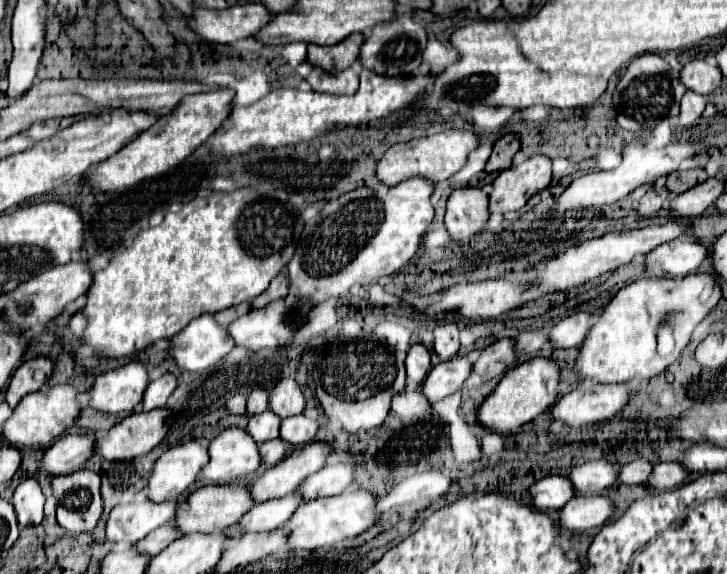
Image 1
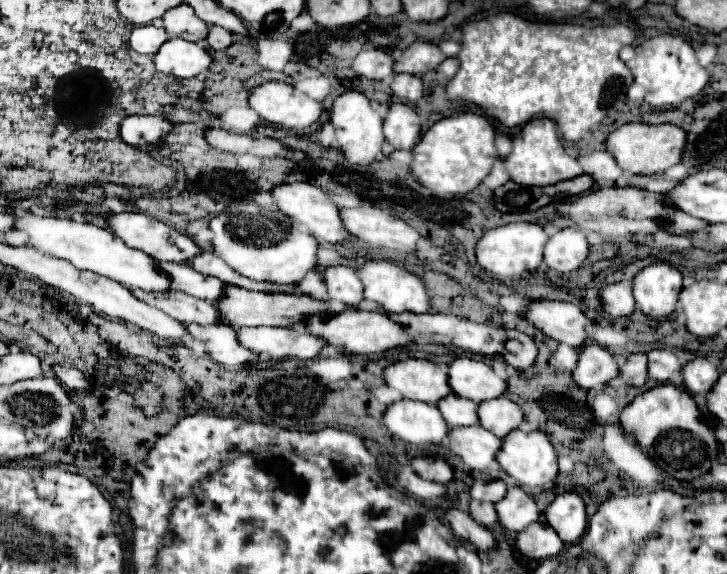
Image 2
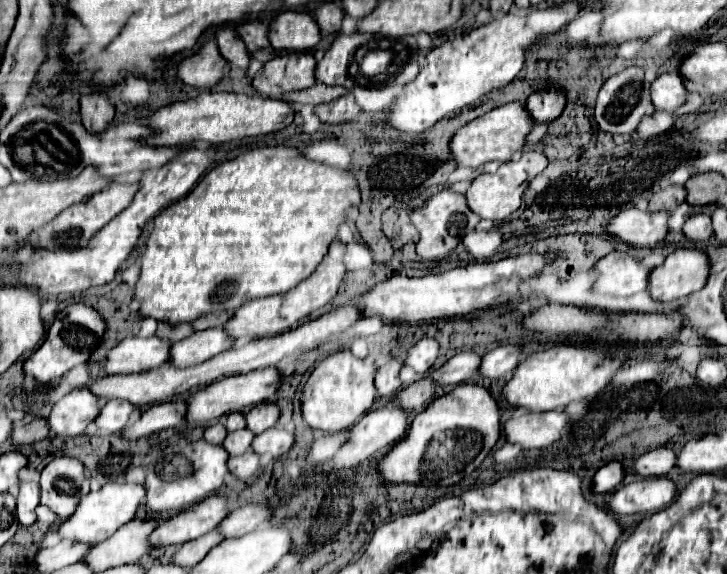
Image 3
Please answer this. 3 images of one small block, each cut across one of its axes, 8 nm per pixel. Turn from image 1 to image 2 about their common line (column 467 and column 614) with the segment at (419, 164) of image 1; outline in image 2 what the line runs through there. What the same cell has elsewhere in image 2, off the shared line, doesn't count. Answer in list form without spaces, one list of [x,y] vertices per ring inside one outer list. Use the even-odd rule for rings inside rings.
[[[624,124],[618,130],[608,134],[606,140],[606,150],[614,156],[616,164],[630,174],[658,174],[668,170],[670,166],[680,162],[682,156],[682,148],[684,148],[684,140],[686,134],[682,128],[678,126],[668,126],[668,124],[660,124],[660,126],[650,126],[650,124]]]

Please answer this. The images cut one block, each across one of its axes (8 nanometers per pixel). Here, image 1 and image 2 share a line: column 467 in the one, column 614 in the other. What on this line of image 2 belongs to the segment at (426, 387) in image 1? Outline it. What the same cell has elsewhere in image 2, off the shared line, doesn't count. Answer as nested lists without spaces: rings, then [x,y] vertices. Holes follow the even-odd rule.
[[[590,344],[582,350],[578,358],[578,368],[574,370],[574,380],[578,386],[586,390],[602,390],[610,380],[614,380],[620,374],[618,362],[612,358],[612,354],[598,346]]]

